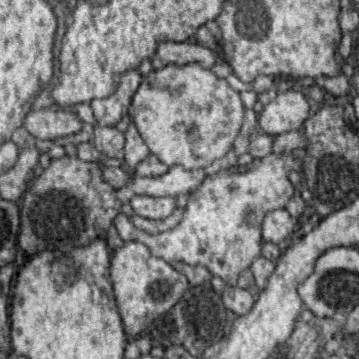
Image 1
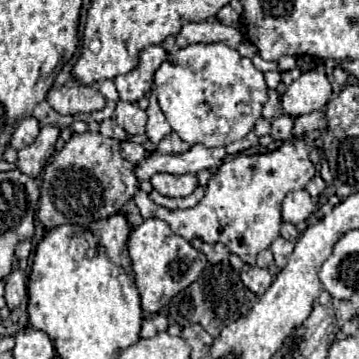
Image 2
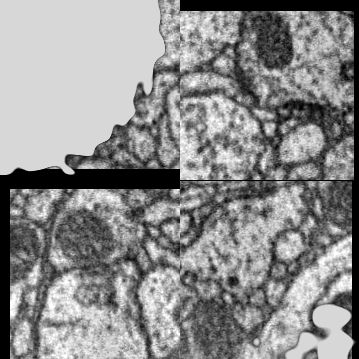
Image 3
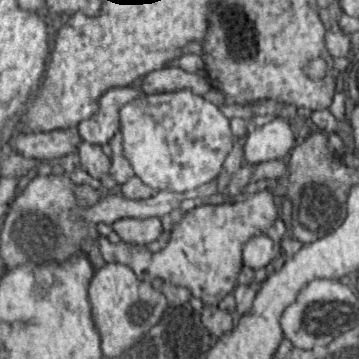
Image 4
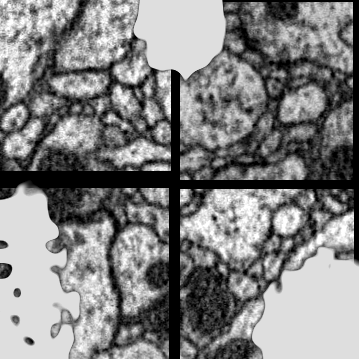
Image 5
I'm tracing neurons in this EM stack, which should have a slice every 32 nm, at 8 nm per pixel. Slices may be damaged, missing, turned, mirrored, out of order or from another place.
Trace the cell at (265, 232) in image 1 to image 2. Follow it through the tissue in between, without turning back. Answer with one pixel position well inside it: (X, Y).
(298, 206)

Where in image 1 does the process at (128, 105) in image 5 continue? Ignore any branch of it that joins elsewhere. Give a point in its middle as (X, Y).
(109, 142)

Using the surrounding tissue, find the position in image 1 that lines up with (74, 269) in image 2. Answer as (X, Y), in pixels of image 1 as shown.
(56, 293)

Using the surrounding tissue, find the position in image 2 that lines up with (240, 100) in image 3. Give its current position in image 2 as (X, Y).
(244, 51)

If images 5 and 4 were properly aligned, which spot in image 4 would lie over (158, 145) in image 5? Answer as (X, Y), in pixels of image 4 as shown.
(130, 201)

